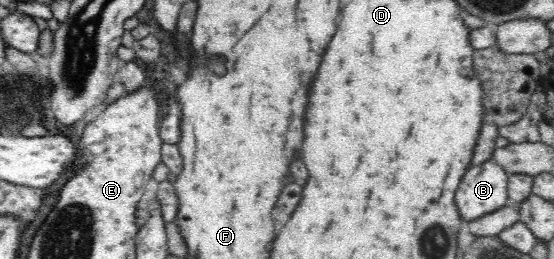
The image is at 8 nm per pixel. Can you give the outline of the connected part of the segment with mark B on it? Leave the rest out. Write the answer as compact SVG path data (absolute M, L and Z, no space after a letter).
M491 158L485 162L479 164L472 164L463 176L457 190L457 204L459 204L459 210L461 210L461 216L463 219L472 221L477 218L481 218L487 214L503 208L510 204L509 195L507 194L507 188L509 188L509 175L507 171L499 165L495 159Z

